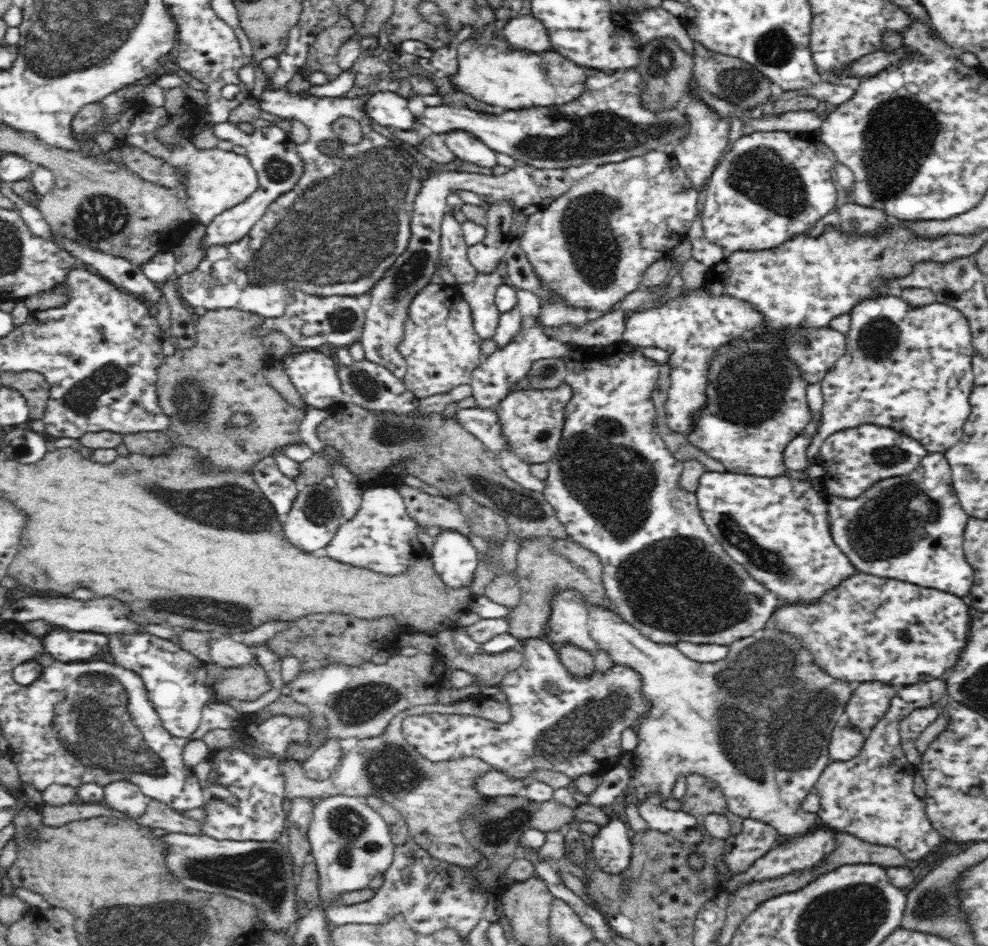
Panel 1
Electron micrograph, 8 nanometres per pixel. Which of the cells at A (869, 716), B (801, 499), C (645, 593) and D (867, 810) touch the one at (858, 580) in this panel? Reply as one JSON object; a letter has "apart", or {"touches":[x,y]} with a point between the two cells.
{"A":{"touches":[878,681]},"B":{"touches":[822,595]},"C":{"touches":[775,611]},"D":{"touches":[917,681]}}

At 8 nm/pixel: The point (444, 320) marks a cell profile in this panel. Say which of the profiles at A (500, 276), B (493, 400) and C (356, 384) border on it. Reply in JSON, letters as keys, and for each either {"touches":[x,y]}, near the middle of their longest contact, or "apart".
{"A":{"touches":[470,311]},"B":{"touches":[473,372]},"C":{"touches":[410,391]}}

